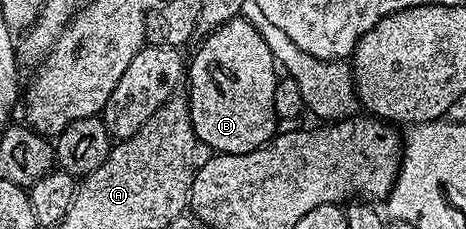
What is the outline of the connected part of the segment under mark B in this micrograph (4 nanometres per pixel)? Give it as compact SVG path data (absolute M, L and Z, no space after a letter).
M238 17L219 25L211 34L200 40L201 48L187 63L187 94L193 134L198 144L210 147L219 155L242 155L258 151L279 131L275 113L275 85L279 78L279 64L274 59L267 41L244 17Z

